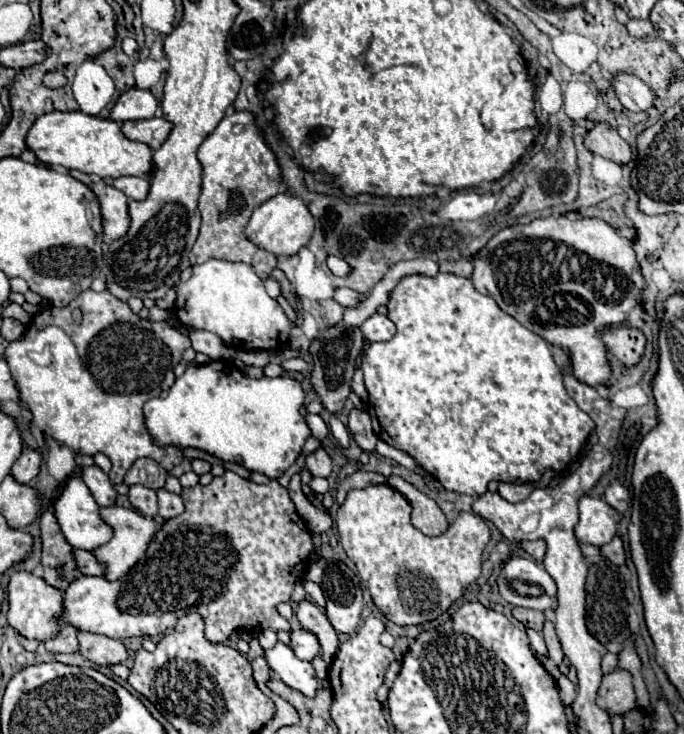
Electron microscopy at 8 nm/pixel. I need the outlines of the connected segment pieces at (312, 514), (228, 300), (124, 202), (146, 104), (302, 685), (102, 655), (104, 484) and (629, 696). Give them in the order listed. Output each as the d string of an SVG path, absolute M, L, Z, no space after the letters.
M294 474L290 478L290 484L288 484L288 494L290 498L294 500L294 506L296 506L296 512L302 516L302 520L306 522L308 530L312 534L322 534L326 530L330 530L332 522L326 518L326 510L318 510L314 504L308 502L308 498L302 494L300 490L300 474Z
M208 260L200 266L192 268L192 278L186 282L176 284L176 304L174 314L176 318L192 330L208 330L216 336L220 336L228 346L234 346L238 350L282 350L288 346L288 332L290 324L286 314L282 312L280 304L272 300L262 280L256 276L252 266L244 262L226 262L226 260Z
M102 180L92 184L90 190L96 194L98 202L100 202L100 210L102 210L102 228L104 234L110 240L118 240L126 234L128 226L130 226L130 218L128 218L128 198L116 190L114 186L104 184Z
M130 88L116 100L116 104L110 112L110 118L118 124L128 122L128 120L152 118L156 112L156 106L158 106L158 102L150 90Z
M278 642L274 648L264 650L264 660L268 662L268 668L278 674L278 678L286 684L292 686L294 690L302 692L304 696L312 698L316 690L320 688L320 682L314 674L314 668L310 662L298 660L290 646Z
M80 632L78 634L80 642L80 654L98 664L98 666L114 666L126 660L126 648L122 646L120 640L112 640L100 634L90 634L90 632Z
M90 466L82 470L82 480L88 486L88 490L92 492L94 500L98 506L114 506L116 504L116 490L110 484L108 476L98 468L98 466Z
M614 670L602 678L596 704L602 710L608 710L608 716L624 716L634 704L634 690L632 690L632 676L624 670Z

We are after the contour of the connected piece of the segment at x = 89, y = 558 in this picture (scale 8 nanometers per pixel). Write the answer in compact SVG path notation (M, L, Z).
M74 550L76 554L76 566L80 566L80 574L84 576L102 576L104 568L96 562L92 552L86 550Z

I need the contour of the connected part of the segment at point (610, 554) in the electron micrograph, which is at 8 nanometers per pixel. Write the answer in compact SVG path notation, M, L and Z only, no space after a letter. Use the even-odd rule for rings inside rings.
M616 536L616 538L612 538L612 542L608 542L608 544L600 546L600 554L602 554L604 558L608 558L610 562L616 562L616 566L624 564L624 560L626 560L624 546L622 546L622 540L620 540L618 536Z

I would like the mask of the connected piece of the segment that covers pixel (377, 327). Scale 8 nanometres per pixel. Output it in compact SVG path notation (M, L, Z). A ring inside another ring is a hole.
M384 314L370 316L360 328L362 328L362 332L364 332L364 336L366 336L368 342L386 342L396 332L396 326Z

